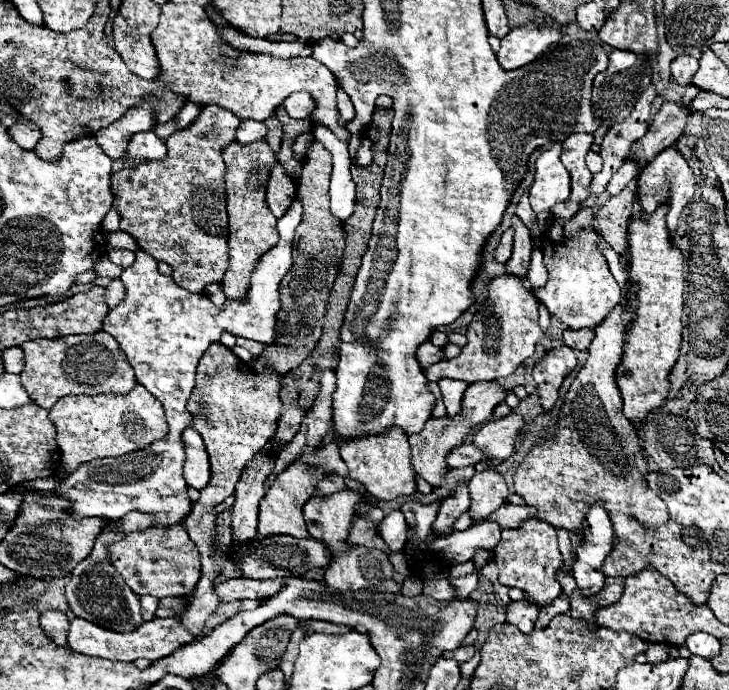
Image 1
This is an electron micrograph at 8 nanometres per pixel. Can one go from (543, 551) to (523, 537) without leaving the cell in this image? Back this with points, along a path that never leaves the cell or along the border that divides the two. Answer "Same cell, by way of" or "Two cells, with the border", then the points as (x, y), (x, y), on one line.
Same cell, by way of (544, 550)

